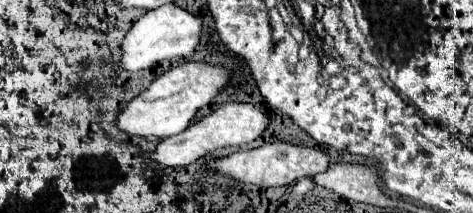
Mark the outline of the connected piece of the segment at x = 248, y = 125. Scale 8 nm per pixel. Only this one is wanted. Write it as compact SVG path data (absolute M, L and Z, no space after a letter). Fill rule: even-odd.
M228 102L222 104L220 108L212 110L208 116L204 116L202 120L190 124L182 134L164 138L158 142L158 146L154 148L154 152L150 154L150 160L154 160L160 166L168 166L168 168L178 168L178 166L188 166L200 158L204 158L206 154L224 148L224 146L244 146L254 142L258 136L262 136L262 132L268 128L268 116L258 110L252 104L238 104L238 102Z

